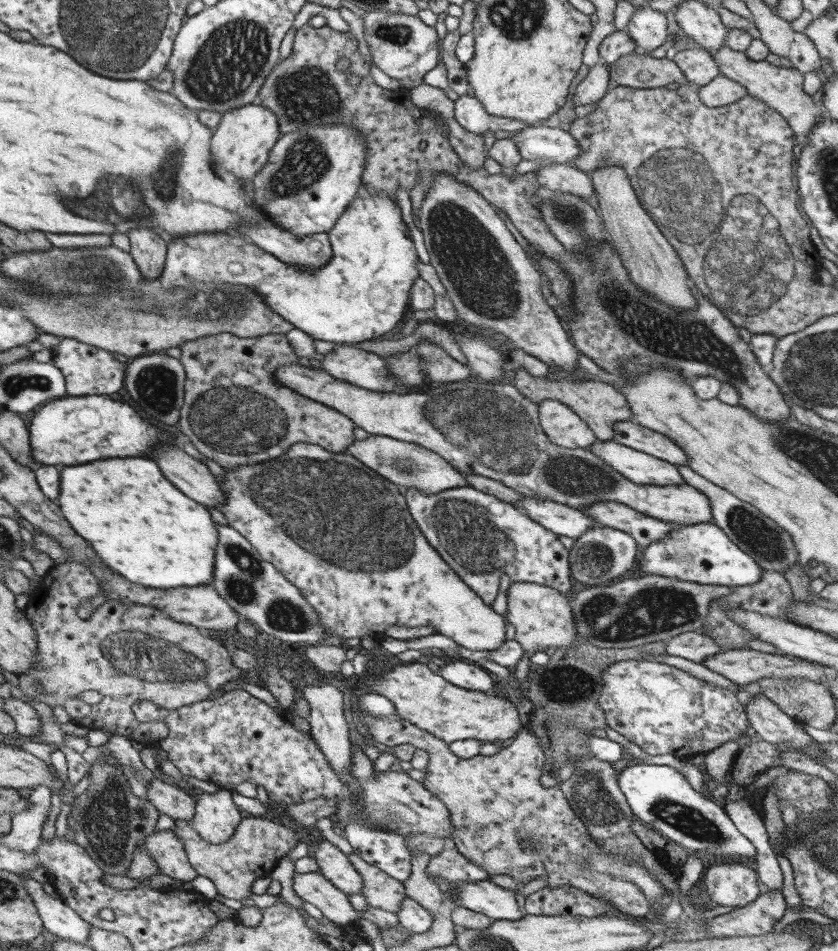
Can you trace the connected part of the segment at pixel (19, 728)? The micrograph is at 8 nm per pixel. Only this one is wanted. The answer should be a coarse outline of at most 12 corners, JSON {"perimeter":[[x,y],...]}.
{"perimeter":[[10,696],[1,709],[13,719],[16,736],[40,734],[39,715],[29,703]]}

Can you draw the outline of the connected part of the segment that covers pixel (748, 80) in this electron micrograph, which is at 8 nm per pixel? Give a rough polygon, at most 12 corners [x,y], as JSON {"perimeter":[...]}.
{"perimeter":[[724,45],[705,51],[719,75],[775,110],[800,148],[822,117],[803,73]]}

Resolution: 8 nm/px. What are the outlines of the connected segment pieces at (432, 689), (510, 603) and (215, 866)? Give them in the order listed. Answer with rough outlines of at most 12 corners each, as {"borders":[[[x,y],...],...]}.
{"borders":[[[423,663],[366,673],[399,717],[447,744],[515,738],[509,699]],[[513,582],[504,619],[529,657],[569,650],[577,640],[570,602],[548,587]],[[244,814],[233,836],[203,841],[171,828],[196,875],[245,900],[297,834],[275,818]]]}

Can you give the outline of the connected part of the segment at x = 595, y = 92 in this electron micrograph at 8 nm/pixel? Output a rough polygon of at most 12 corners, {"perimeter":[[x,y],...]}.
{"perimeter":[[599,61],[575,86],[575,107],[597,102],[605,94],[609,74]]}

